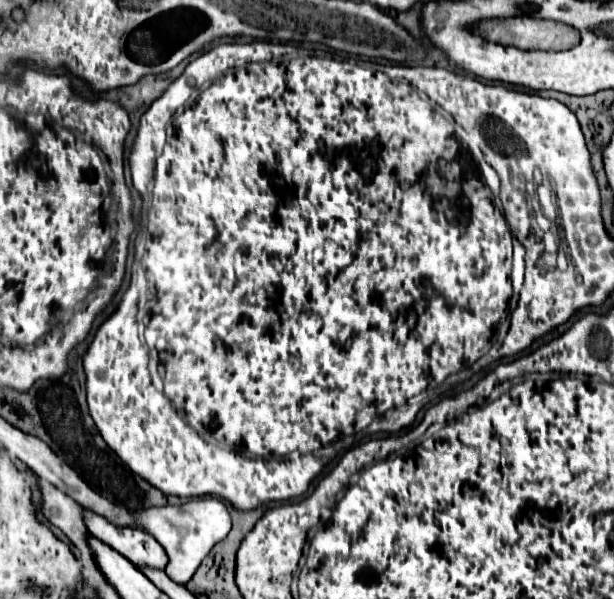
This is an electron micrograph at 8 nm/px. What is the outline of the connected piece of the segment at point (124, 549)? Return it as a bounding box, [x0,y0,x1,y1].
[82,508,168,570]

